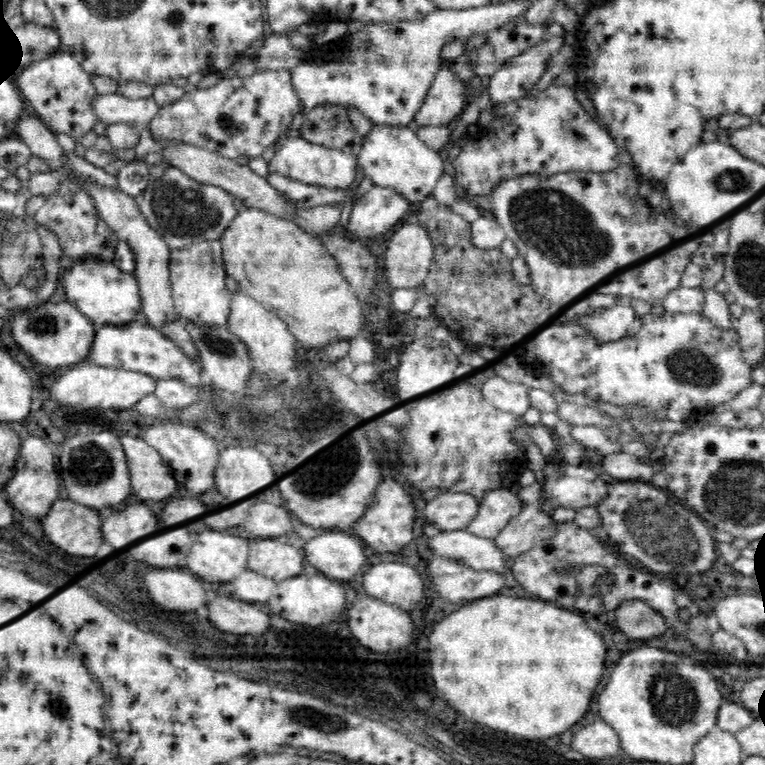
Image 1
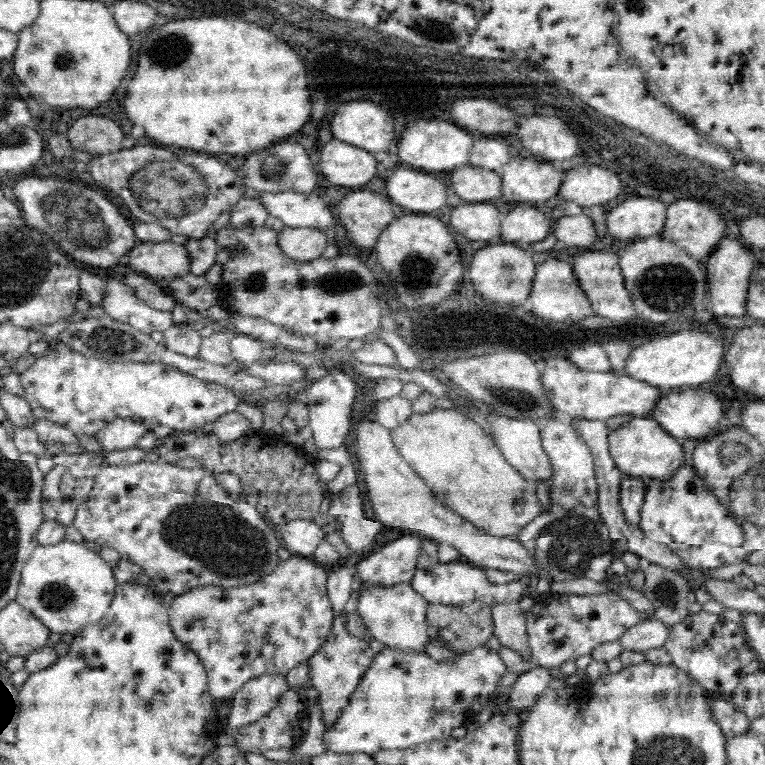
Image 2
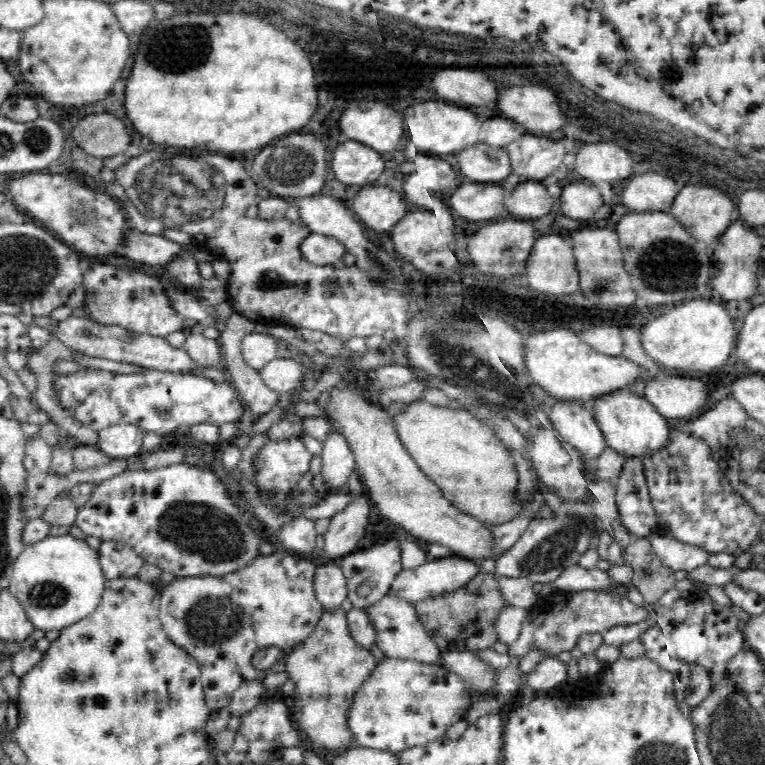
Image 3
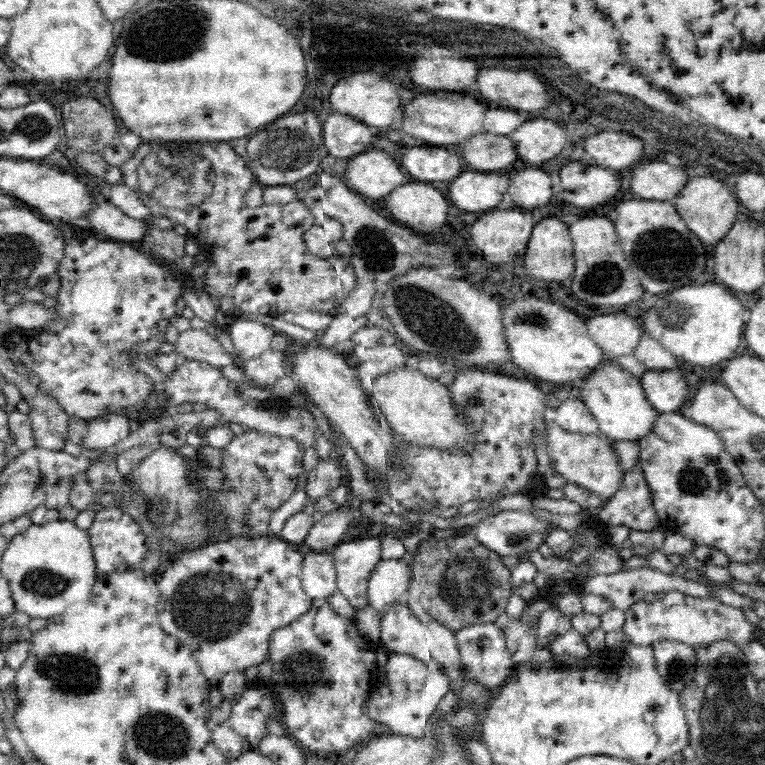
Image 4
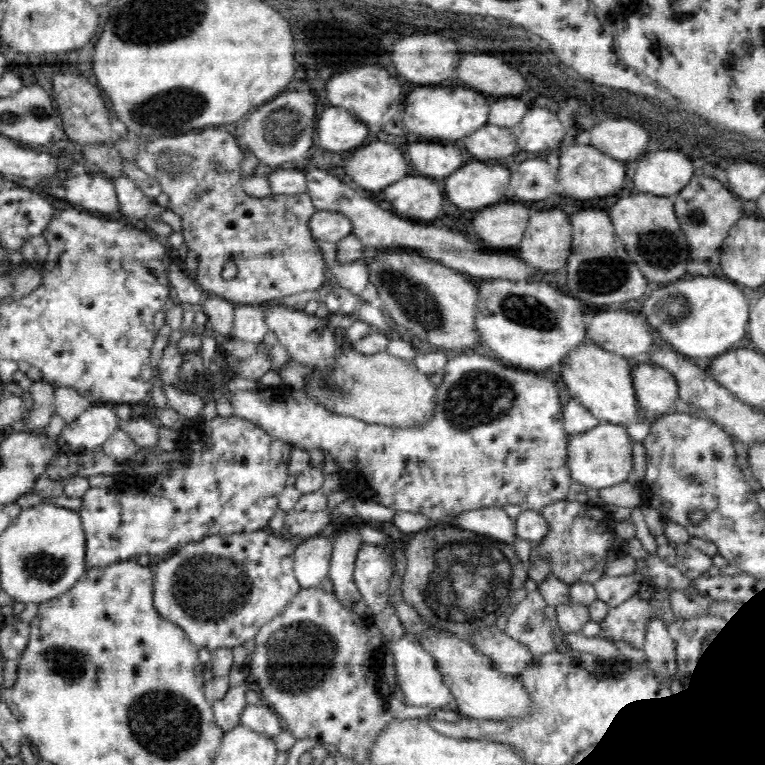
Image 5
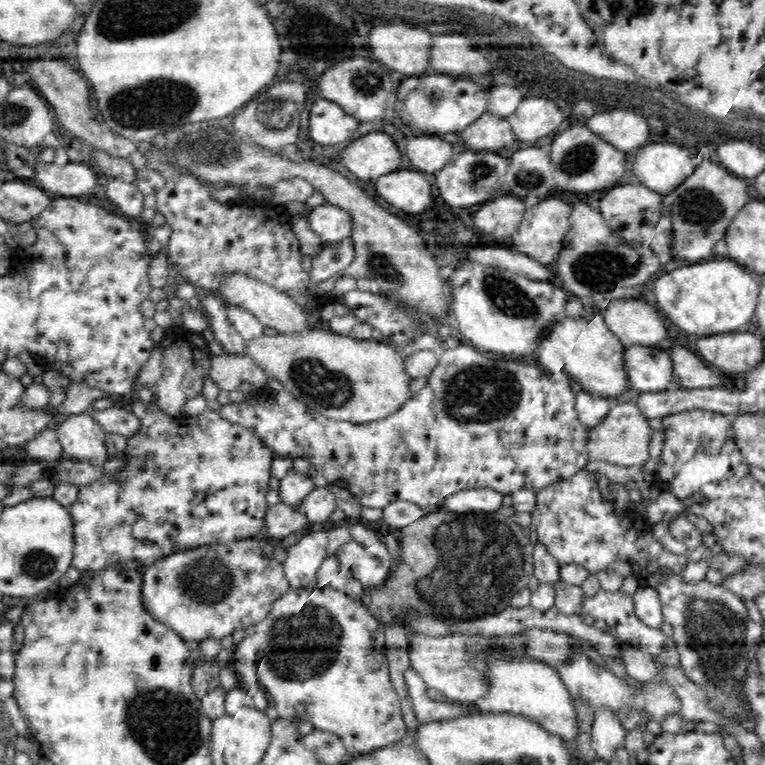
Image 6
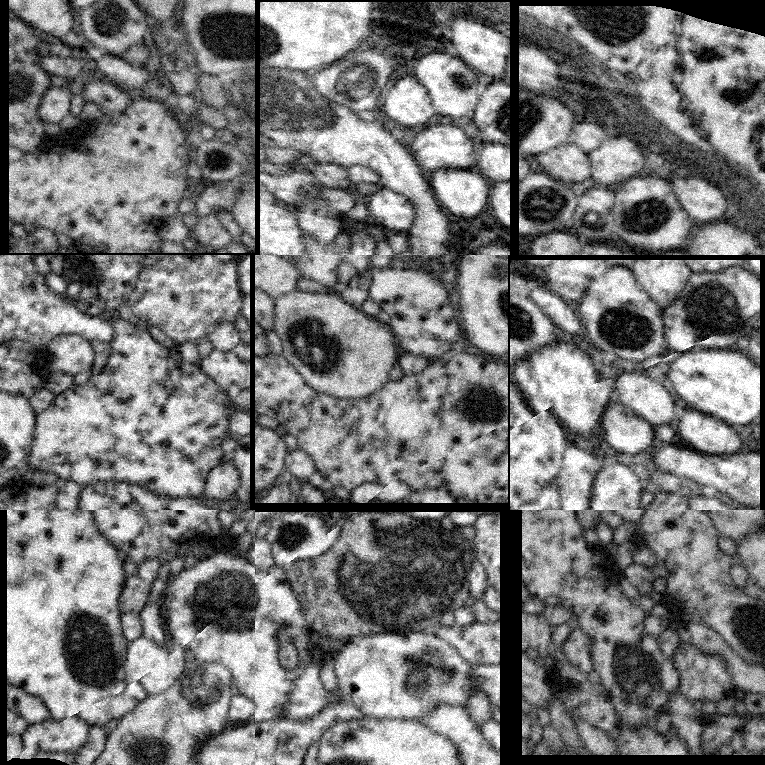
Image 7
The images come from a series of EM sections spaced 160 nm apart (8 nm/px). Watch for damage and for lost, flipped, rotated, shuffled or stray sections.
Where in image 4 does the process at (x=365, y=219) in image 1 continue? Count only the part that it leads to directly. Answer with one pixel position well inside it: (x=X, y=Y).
(x=355, y=560)

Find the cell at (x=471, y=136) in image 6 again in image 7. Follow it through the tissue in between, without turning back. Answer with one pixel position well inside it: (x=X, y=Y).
(x=568, y=164)

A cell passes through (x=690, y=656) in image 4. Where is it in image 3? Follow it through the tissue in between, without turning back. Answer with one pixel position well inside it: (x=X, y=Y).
(x=690, y=682)

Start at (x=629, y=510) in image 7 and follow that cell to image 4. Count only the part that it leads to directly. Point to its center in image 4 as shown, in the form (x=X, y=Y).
(x=591, y=462)

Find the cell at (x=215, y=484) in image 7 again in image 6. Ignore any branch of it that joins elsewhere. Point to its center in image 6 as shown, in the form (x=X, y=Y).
(x=282, y=521)

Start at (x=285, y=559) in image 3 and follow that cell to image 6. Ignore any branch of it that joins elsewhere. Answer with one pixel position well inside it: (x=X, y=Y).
(x=206, y=594)

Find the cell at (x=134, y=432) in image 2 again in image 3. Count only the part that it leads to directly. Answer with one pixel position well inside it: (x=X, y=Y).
(x=123, y=441)

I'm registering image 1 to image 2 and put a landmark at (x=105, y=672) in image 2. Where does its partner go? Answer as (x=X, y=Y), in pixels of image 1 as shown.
(x=684, y=113)

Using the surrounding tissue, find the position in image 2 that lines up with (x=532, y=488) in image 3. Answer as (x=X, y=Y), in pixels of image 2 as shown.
(x=519, y=478)

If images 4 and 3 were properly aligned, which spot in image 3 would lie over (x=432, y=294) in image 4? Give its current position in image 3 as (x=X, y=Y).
(x=437, y=310)

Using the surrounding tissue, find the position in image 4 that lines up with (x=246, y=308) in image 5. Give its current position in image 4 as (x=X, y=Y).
(x=247, y=315)

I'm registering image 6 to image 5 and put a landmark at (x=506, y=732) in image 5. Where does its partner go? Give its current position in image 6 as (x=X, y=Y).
(x=511, y=726)

